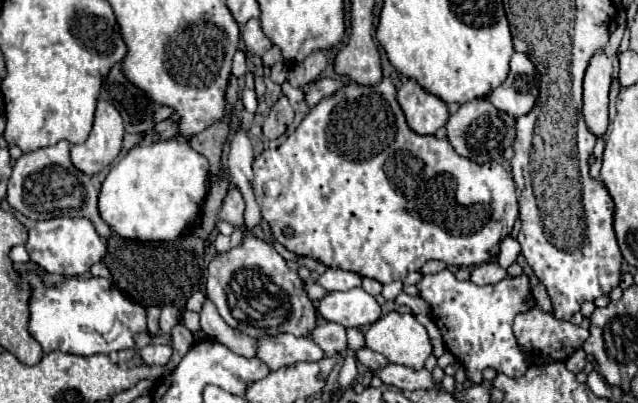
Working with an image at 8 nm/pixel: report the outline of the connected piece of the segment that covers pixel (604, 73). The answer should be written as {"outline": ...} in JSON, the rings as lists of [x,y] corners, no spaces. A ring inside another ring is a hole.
{"outline":[[[597,52],[585,72],[583,81],[583,107],[587,128],[595,136],[603,136],[609,126],[609,88],[611,88],[611,60]]]}

